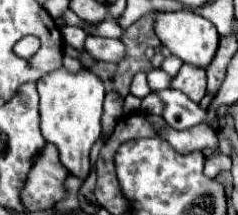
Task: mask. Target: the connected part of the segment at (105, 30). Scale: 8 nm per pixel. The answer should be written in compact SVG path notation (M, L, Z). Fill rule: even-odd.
M110 17L108 19L104 19L102 23L98 23L98 25L80 25L88 35L96 35L96 37L122 37L122 33L124 33L124 29L116 23L116 21L112 21Z

